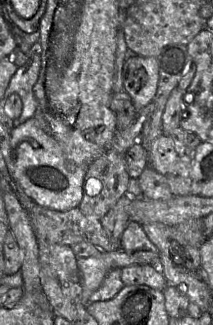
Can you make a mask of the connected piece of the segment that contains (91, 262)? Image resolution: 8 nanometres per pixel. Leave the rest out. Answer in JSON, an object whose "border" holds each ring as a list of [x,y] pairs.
{"border":[[[122,248],[111,252],[104,251],[97,257],[78,258],[77,267],[84,301],[89,302],[91,295],[101,286],[111,270],[122,269],[132,264],[137,264],[137,260]]]}

